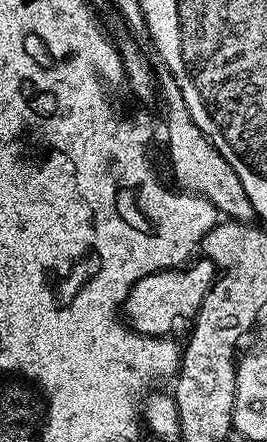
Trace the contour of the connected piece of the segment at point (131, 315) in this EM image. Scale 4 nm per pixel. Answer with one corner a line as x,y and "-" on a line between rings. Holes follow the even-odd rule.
194,261
184,272
172,269
163,270
160,274
143,276
143,280
136,282
127,296
123,307
124,321
141,334
184,335
190,329
193,319
197,317
201,301
205,299
205,294
211,285
210,263
200,261
-
185,272
186,274
181,274

